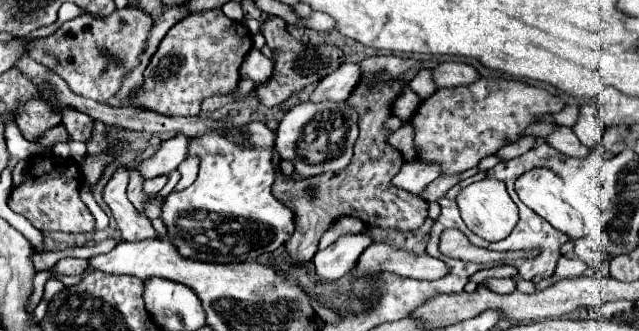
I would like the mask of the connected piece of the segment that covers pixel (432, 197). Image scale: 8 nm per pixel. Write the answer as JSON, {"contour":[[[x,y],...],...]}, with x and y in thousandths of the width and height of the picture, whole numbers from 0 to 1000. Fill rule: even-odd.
{"contour":[[[748,508],[732,514],[732,520],[723,520],[723,526],[714,526],[714,532],[685,532],[679,550],[673,550],[673,556],[660,574],[657,598],[664,598],[667,610],[682,610],[682,604],[689,604],[707,562],[714,562],[714,556],[717,556],[720,544],[726,544],[726,538],[742,532],[745,520],[748,520]]]}

